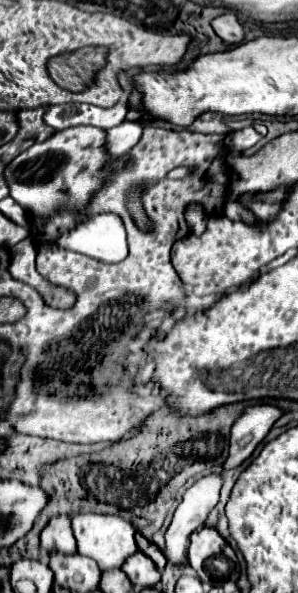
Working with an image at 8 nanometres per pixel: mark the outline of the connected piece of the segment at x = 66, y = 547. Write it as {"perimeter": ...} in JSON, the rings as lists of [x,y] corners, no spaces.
{"perimeter":[[[68,516],[52,518],[50,524],[40,534],[40,546],[42,546],[42,552],[46,552],[46,554],[50,554],[50,552],[74,554],[76,542],[74,542],[74,534],[70,530],[70,518]]]}

